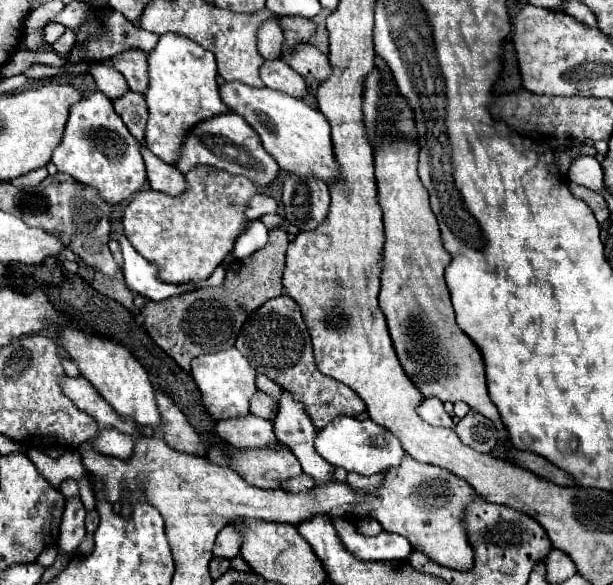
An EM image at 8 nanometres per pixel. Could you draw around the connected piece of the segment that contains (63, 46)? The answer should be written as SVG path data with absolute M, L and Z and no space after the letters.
M66 31L66 33L52 45L52 49L54 49L60 57L66 57L66 55L70 53L70 49L74 47L74 41L76 41L74 31Z

